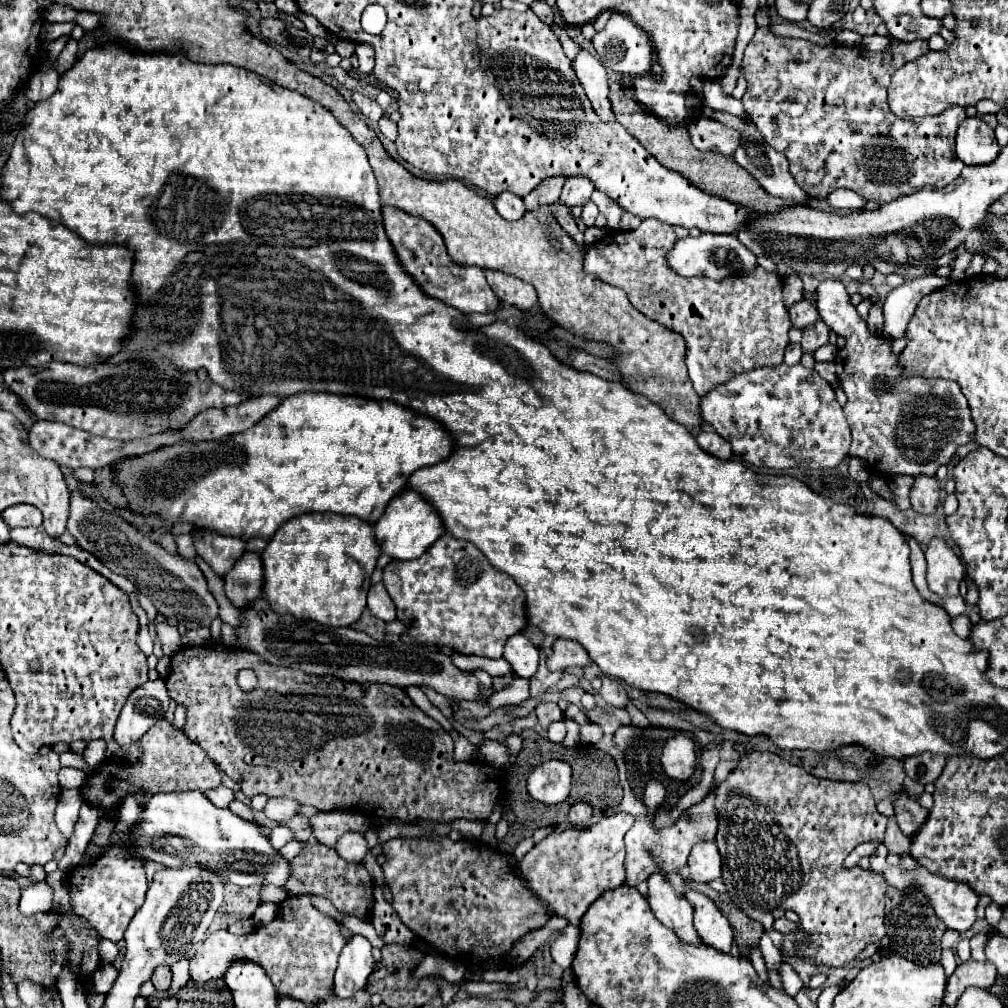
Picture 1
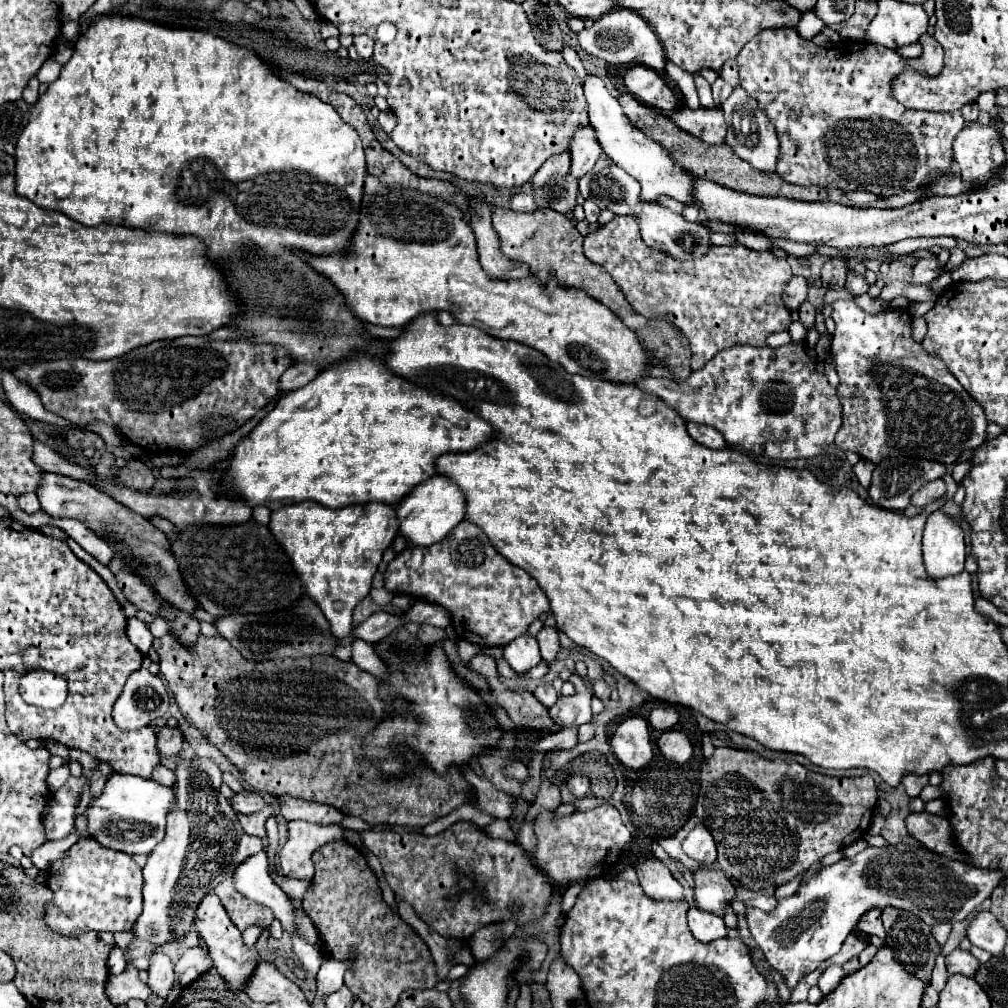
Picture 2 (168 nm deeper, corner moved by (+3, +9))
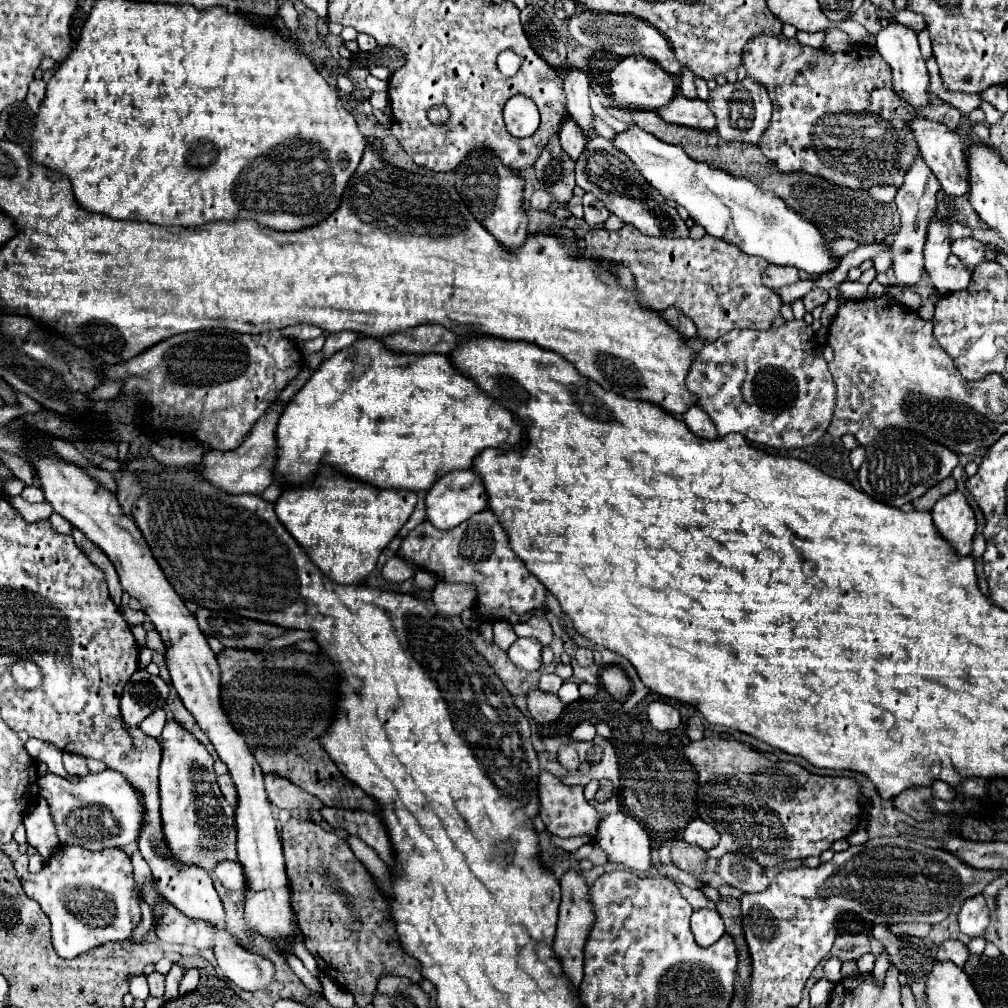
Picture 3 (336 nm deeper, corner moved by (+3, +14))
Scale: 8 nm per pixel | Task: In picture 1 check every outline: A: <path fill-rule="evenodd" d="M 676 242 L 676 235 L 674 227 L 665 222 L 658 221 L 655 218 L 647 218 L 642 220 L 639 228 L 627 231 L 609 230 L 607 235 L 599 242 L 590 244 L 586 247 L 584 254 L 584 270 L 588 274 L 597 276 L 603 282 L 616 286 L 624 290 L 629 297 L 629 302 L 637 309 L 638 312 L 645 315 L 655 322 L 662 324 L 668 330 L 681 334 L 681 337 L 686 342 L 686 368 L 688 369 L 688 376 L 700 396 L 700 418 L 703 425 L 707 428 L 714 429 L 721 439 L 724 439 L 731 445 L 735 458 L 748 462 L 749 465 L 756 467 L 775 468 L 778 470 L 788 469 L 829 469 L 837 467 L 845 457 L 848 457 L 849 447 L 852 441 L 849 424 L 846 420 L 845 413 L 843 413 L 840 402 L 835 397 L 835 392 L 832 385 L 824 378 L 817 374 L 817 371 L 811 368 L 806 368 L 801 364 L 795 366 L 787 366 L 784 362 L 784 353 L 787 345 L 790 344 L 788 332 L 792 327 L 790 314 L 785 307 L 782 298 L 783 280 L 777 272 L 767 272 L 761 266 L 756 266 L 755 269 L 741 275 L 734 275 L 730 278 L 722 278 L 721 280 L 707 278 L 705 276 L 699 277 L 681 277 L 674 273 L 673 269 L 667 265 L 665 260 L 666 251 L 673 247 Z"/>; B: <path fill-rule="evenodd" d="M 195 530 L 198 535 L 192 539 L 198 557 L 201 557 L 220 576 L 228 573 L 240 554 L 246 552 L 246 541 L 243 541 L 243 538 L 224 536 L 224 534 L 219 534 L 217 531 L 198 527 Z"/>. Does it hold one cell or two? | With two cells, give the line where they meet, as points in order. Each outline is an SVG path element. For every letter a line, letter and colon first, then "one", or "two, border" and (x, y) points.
A: two, border (783, 362), (775, 365), (760, 365), (741, 373), (734, 373), (715, 385), (701, 398)
B: one

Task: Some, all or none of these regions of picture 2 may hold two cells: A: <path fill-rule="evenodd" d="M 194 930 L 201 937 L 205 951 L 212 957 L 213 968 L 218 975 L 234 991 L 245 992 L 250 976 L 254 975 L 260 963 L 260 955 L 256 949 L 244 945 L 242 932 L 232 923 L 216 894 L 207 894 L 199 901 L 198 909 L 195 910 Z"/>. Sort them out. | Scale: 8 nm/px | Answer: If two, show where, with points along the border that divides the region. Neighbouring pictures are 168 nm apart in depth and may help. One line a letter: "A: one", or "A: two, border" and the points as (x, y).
A: one

